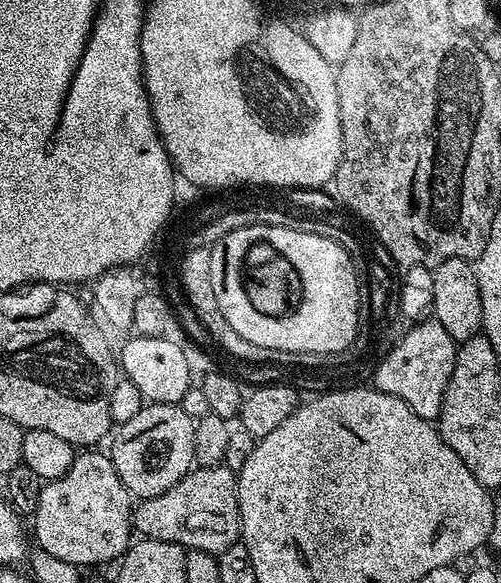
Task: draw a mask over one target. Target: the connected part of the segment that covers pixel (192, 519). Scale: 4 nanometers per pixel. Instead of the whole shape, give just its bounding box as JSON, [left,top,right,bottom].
[133,464,241,555]

